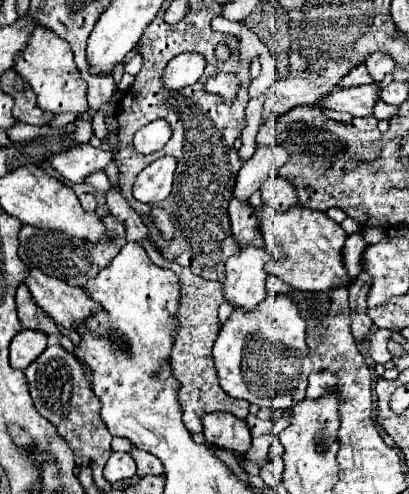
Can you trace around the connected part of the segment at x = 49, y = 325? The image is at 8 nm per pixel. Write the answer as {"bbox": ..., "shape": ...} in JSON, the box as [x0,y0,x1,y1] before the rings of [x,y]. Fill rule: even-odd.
{"bbox":[17,282,59,338],"shape":[[[25,282],[19,284],[19,288],[17,288],[17,312],[19,312],[19,320],[21,320],[23,328],[41,330],[41,332],[45,332],[47,336],[53,336],[53,338],[59,336],[57,324],[51,322],[49,316],[45,316],[45,312],[35,306],[35,300],[33,300]]]}

